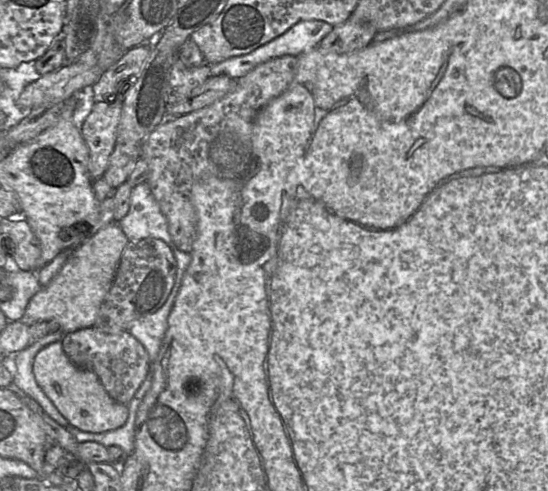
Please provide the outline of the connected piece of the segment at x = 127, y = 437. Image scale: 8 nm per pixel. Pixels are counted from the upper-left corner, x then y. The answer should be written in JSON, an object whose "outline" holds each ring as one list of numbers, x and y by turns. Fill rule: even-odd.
{"outline":[[133,397,127,406,129,414,126,423,115,430,103,433,90,433,80,431,69,425,67,431,74,437,77,443,97,442,106,448,109,446,121,447,125,452,124,456,119,461,113,461,112,464,121,475,128,455,134,453,135,420,141,402,142,400]]}

